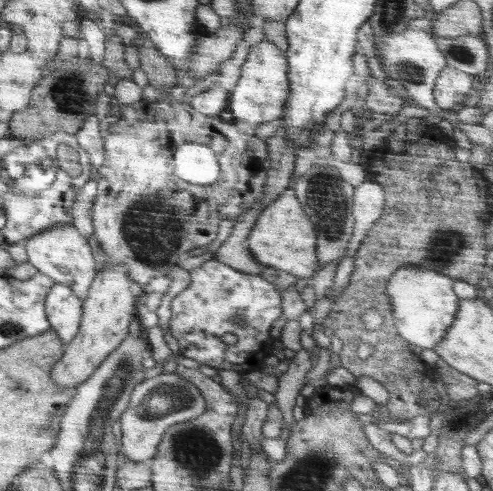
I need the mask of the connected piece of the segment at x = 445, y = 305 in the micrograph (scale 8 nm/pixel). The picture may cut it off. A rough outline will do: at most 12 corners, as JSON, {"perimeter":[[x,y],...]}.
{"perimeter":[[406,265],[386,292],[399,336],[435,349],[455,321],[454,280]]}

